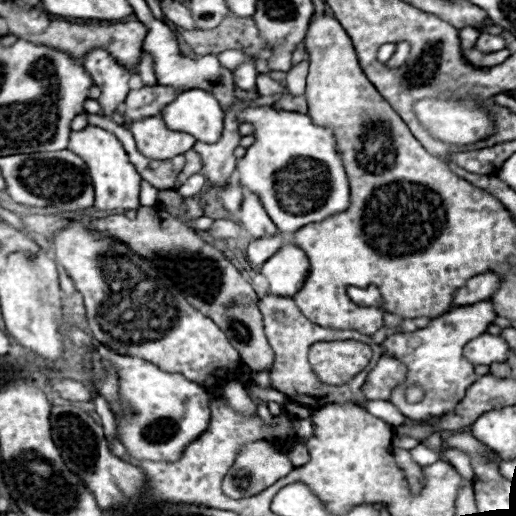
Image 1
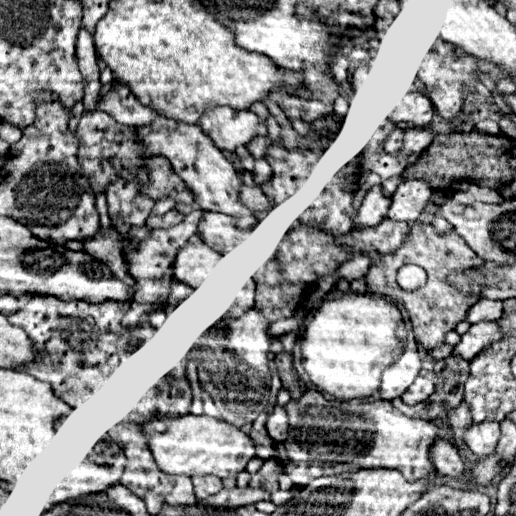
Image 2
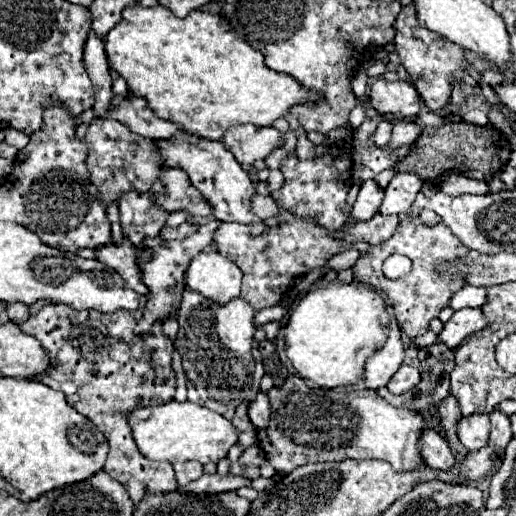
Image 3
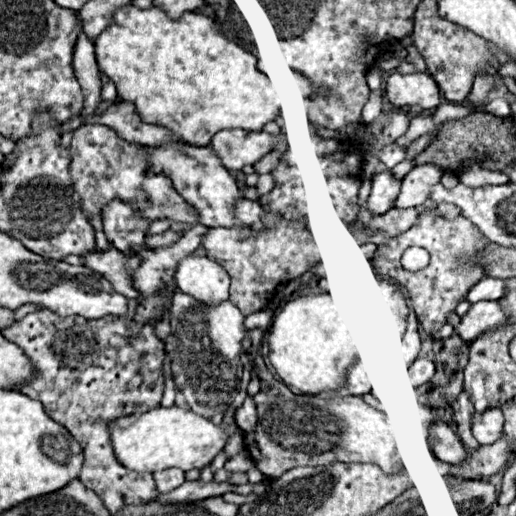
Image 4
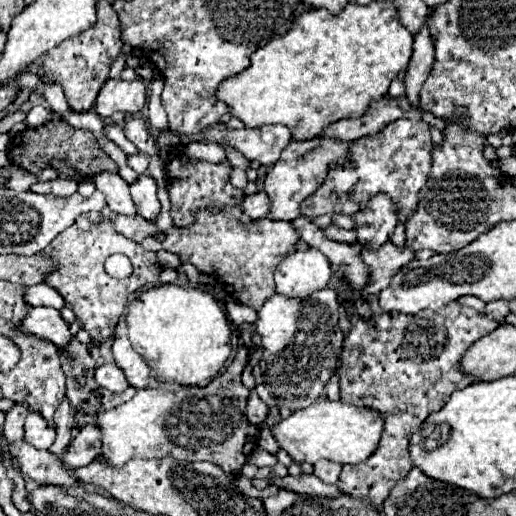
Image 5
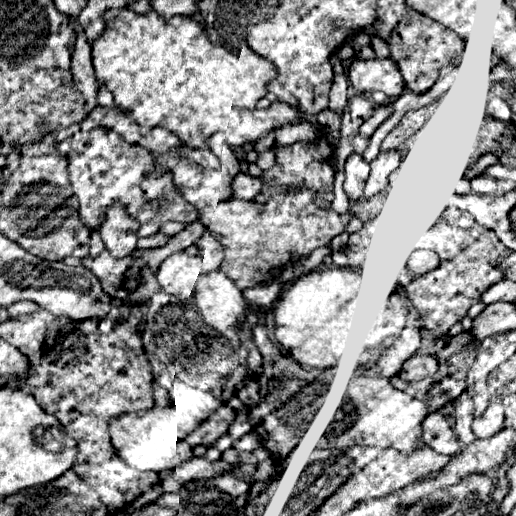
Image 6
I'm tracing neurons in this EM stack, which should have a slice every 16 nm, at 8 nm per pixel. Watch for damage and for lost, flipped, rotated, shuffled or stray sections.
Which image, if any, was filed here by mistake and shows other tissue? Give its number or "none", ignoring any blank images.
1

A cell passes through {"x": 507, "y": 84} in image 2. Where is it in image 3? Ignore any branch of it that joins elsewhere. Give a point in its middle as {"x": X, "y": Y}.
{"x": 492, "y": 78}

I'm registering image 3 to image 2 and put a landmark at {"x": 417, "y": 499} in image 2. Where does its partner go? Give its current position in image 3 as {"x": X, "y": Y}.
{"x": 407, "y": 492}

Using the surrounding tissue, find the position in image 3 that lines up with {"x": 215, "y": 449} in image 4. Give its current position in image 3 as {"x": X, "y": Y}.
{"x": 229, "y": 443}

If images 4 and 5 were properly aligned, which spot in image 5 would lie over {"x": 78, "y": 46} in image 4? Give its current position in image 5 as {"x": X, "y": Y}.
{"x": 428, "y": 42}

